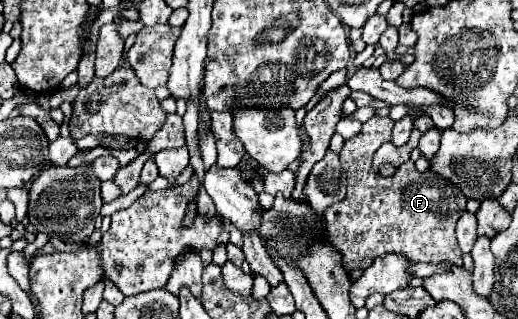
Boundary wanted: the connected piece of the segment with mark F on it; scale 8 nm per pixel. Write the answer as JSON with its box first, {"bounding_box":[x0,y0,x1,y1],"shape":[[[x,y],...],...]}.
{"bounding_box":[325,116,467,270],"shape":[[[373,116],[357,136],[345,140],[339,158],[347,174],[347,198],[325,210],[327,238],[341,252],[347,270],[367,268],[387,252],[401,252],[411,262],[437,264],[447,260],[461,266],[463,254],[455,240],[455,224],[467,204],[463,192],[431,170],[419,172],[412,160],[399,166],[393,176],[373,172],[373,155],[381,144],[390,141],[394,124],[391,118]]]}

